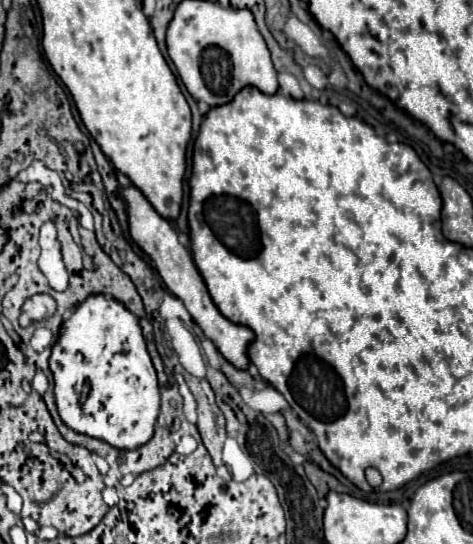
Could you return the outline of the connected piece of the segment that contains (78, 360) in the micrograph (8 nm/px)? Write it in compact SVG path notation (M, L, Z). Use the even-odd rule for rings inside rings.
M91 295L73 311L73 315L63 323L61 335L53 345L49 367L55 377L55 401L59 415L67 427L75 433L83 433L109 443L115 449L137 449L153 437L153 427L159 415L159 383L153 363L149 359L145 339L137 317L129 313L119 301L105 295ZM89 385L91 393L81 405L79 395L83 387Z

